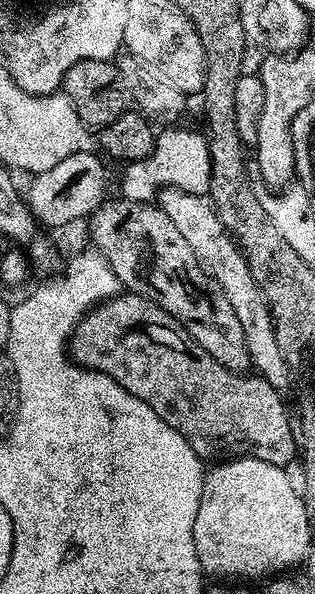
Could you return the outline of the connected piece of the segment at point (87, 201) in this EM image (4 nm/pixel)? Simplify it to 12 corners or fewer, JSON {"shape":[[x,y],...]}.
{"shape":[[75,151],[31,180],[41,226],[81,222],[107,196],[106,169]]}

